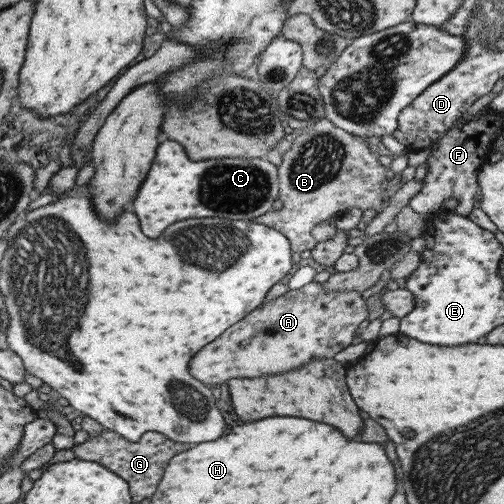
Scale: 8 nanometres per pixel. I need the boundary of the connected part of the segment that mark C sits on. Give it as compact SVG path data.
M166 140L158 146L154 166L132 206L140 218L142 232L158 238L166 226L186 218L218 216L239 221L257 218L272 209L276 198L279 198L278 171L267 158L210 158L192 162L178 142Z

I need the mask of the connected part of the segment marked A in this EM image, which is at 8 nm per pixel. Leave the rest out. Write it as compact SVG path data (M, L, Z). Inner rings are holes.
M314 281L303 288L262 303L240 322L230 326L220 338L210 342L190 360L190 374L214 385L232 378L256 378L262 374L280 374L294 370L314 358L332 358L351 345L367 323L366 300L358 291L326 291Z

